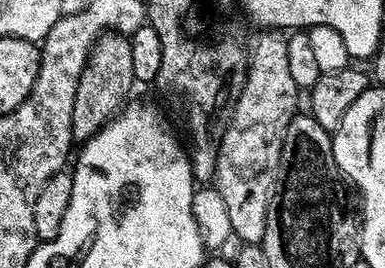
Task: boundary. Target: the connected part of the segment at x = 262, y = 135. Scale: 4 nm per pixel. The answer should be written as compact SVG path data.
M262 30L257 33L258 37L253 37L252 47L248 52L248 63L246 66L246 81L244 86L238 91L236 99L233 101L232 107L229 109L230 121L227 122L226 128L221 129L220 143L218 145L218 161L216 162L216 170L214 171L213 183L218 184L218 196L222 199L222 208L226 211L226 220L230 223L229 231L237 236L243 244L261 244L264 238L264 230L266 229L266 215L268 214L268 202L275 199L276 189L278 187L278 167L280 166L280 154L284 150L284 134L288 134L288 126L292 122L294 116L299 115L298 96L300 90L296 86L296 81L292 79L292 74L288 67L288 40L287 33L282 30Z

